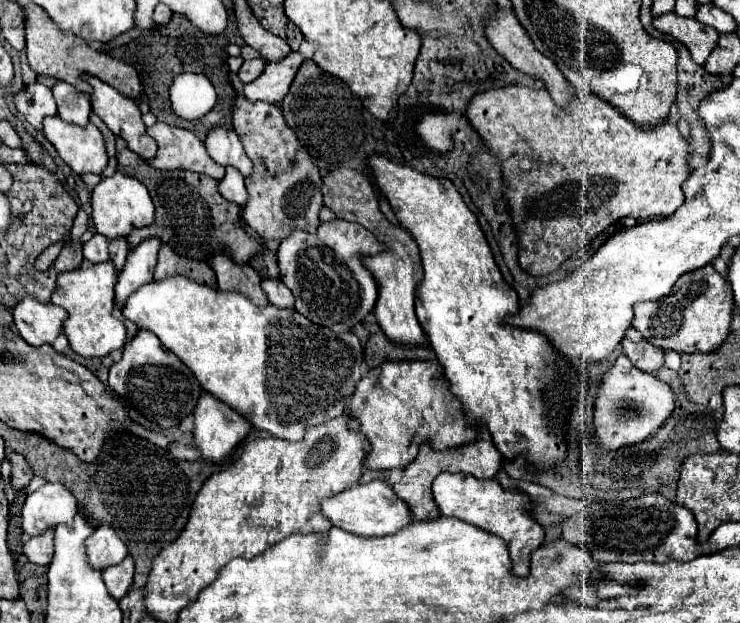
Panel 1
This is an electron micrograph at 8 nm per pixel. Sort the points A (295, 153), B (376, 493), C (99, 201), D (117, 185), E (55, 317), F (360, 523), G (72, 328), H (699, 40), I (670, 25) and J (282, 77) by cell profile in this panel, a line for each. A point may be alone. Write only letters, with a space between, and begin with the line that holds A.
A
B F
C D
E
G
H I
J

